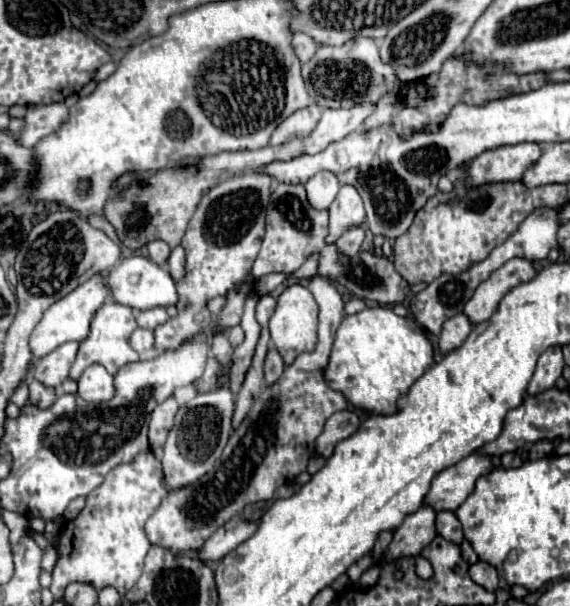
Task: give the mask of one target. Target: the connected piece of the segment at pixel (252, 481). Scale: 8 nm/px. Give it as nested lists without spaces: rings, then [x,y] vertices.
[[[312,276],[308,288],[320,310],[316,348],[312,352],[302,352],[290,366],[286,366],[278,382],[262,390],[242,424],[232,432],[220,462],[216,462],[206,476],[164,496],[156,512],[146,522],[146,536],[152,544],[172,552],[200,550],[204,542],[232,516],[240,514],[246,504],[270,500],[278,486],[294,482],[294,478],[306,470],[324,422],[334,412],[346,408],[346,398],[328,388],[322,378],[334,334],[344,318],[344,302],[334,282],[326,276]]]

